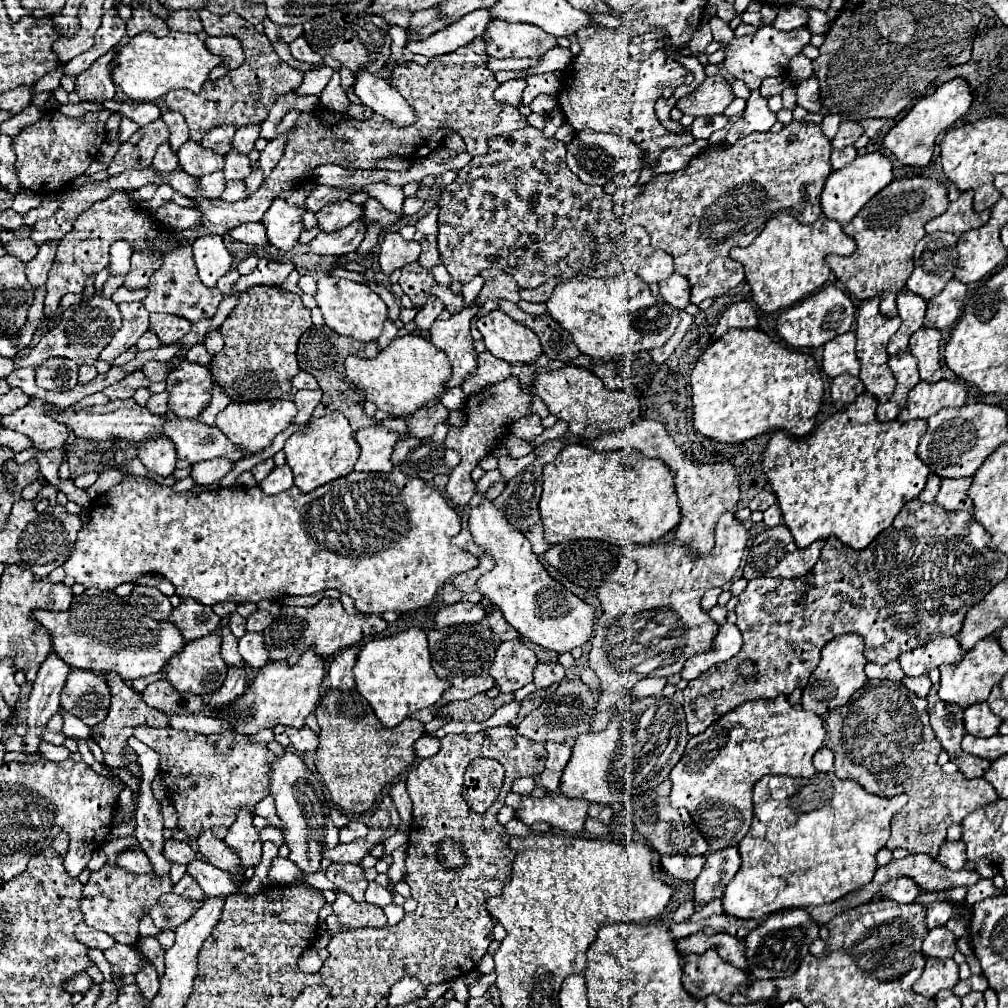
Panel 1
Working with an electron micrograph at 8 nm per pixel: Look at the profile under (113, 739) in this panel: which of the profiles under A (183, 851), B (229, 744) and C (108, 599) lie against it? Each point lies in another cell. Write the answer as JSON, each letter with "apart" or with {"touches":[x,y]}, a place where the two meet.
{"A":"apart","B":{"touches":[148,725]},"C":{"touches":[117,675]}}

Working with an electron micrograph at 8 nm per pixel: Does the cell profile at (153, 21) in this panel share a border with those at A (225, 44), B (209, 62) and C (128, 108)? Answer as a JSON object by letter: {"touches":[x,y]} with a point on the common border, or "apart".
{"A":"apart","B":{"touches":[150,32]},"C":"apart"}

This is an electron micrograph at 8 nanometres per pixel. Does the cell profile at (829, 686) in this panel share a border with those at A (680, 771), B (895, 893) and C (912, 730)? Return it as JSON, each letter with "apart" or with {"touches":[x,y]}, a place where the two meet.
{"A":{"touches":[811,711]},"B":"apart","C":{"touches":[845,703]}}

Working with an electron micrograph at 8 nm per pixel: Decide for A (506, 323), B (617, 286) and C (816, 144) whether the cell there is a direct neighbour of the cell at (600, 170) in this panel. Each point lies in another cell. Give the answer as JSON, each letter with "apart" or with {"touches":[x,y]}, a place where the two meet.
{"A":"apart","B":"apart","C":{"touches":[640,193]}}

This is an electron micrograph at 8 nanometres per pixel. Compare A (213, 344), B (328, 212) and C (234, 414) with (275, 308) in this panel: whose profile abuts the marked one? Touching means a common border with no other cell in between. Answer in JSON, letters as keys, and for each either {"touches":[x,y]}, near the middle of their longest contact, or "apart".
{"A":{"touches":[223,341]},"B":"apart","C":{"touches":[256,401]}}

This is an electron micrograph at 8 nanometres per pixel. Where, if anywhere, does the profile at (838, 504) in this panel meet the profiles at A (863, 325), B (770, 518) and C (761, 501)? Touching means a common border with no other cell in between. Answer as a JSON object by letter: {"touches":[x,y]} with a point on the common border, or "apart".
{"A":{"touches":[873,395]},"B":{"touches":[781,512]},"C":{"touches":[773,493]}}

